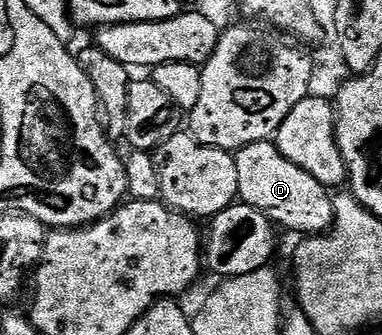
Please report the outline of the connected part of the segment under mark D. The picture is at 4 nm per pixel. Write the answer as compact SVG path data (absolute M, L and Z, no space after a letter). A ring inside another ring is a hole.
M275 142L251 143L235 152L238 169L238 199L260 210L266 218L281 227L301 231L311 237L327 232L334 223L333 196L329 188L321 185L314 176L290 161L276 147Z

